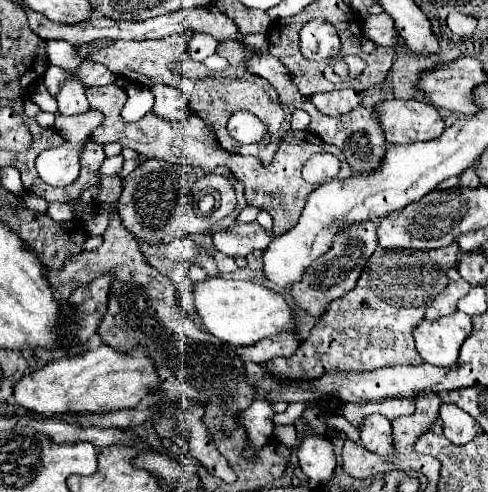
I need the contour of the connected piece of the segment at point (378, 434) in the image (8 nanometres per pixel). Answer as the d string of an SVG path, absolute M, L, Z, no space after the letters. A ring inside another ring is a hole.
M370 414L362 420L360 428L360 442L372 450L372 452L378 452L378 454L386 454L390 456L392 454L392 438L390 438L390 424L384 416L380 414Z

